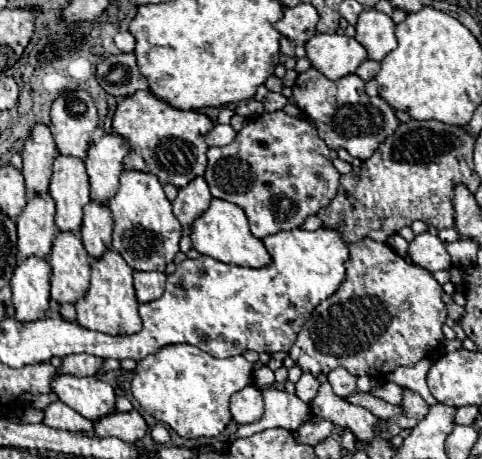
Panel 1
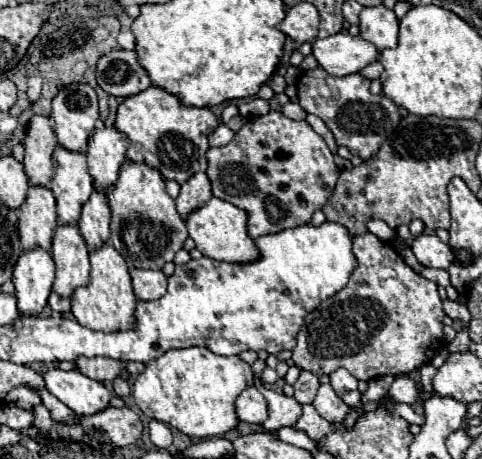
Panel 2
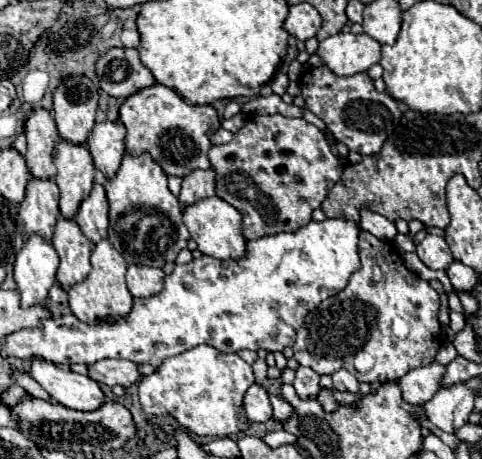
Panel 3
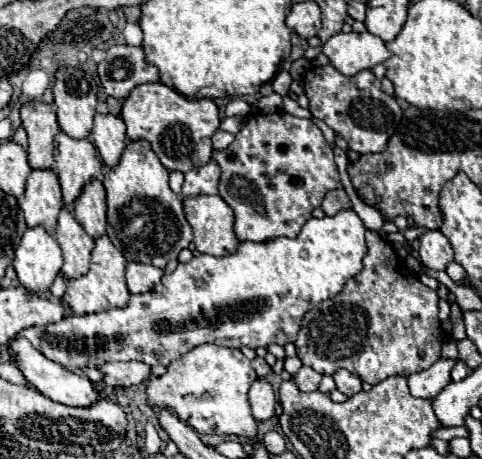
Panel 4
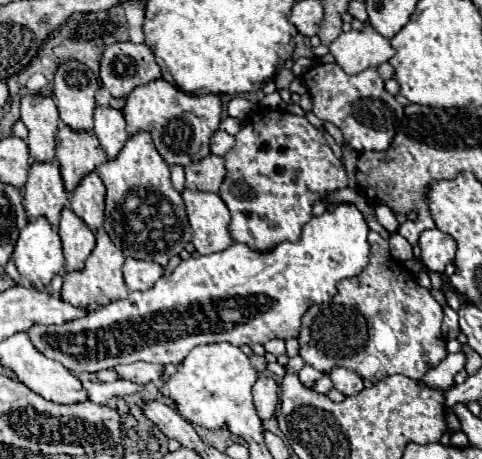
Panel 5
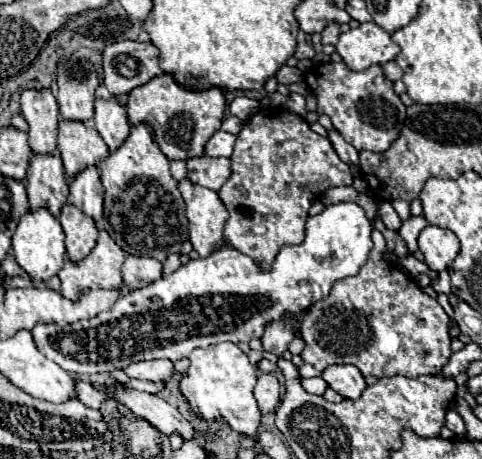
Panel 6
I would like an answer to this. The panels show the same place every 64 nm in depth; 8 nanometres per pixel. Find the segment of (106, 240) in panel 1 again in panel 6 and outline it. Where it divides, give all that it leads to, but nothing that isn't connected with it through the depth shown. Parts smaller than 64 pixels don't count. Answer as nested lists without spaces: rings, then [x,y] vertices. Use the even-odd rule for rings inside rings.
[[[96,166],[84,168],[70,180],[68,202],[78,206],[84,214],[92,216],[94,220],[100,220],[102,216],[102,194],[104,194],[104,188]]]

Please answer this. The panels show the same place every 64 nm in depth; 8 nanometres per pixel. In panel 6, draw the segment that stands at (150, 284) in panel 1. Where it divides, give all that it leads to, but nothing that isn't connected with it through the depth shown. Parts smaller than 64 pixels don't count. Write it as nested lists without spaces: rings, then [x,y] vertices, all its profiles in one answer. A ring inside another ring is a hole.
[[[128,256],[122,266],[122,278],[132,288],[146,286],[148,282],[158,280],[162,274],[162,264],[148,256]]]

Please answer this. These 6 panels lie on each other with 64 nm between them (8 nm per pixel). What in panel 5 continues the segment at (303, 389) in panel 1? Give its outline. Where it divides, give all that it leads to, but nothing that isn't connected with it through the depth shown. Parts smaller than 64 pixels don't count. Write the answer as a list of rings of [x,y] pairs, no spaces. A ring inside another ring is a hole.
[[[306,364],[306,366],[298,372],[298,376],[300,376],[300,382],[304,382],[304,384],[310,388],[310,386],[312,386],[312,384],[322,376],[322,374],[320,374],[318,370],[314,370],[312,366],[308,366],[308,364]]]

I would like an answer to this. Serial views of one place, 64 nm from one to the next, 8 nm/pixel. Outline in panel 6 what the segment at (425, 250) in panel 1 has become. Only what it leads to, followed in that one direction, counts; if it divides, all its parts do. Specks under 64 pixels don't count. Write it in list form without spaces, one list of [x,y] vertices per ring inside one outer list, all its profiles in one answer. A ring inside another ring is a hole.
[[[426,226],[418,236],[420,252],[426,258],[426,264],[434,272],[442,272],[460,252],[460,240],[448,228]]]

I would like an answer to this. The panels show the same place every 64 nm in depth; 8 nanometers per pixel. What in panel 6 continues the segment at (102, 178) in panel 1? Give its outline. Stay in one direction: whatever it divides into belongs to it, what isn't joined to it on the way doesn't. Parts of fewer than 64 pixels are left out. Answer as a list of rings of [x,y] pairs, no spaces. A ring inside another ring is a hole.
[[[96,98],[94,126],[110,150],[116,150],[130,134],[130,120],[128,120],[126,108],[118,104],[116,98],[110,98],[110,100]]]

